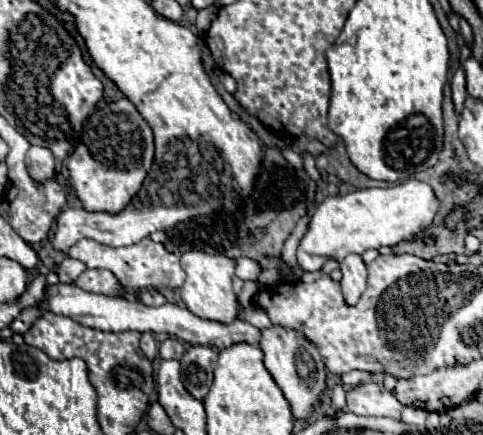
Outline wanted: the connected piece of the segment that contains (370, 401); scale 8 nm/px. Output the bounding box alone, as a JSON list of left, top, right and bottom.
[347,382,403,418]

